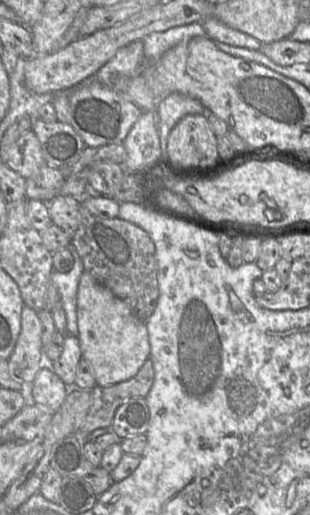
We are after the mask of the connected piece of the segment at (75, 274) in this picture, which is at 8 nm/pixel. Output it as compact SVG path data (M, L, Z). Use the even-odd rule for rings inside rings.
M70 244L69 249L74 258L73 268L67 273L53 270L51 280L57 287L65 310L66 332L78 338L77 293L80 277L84 271L84 265L75 246Z

